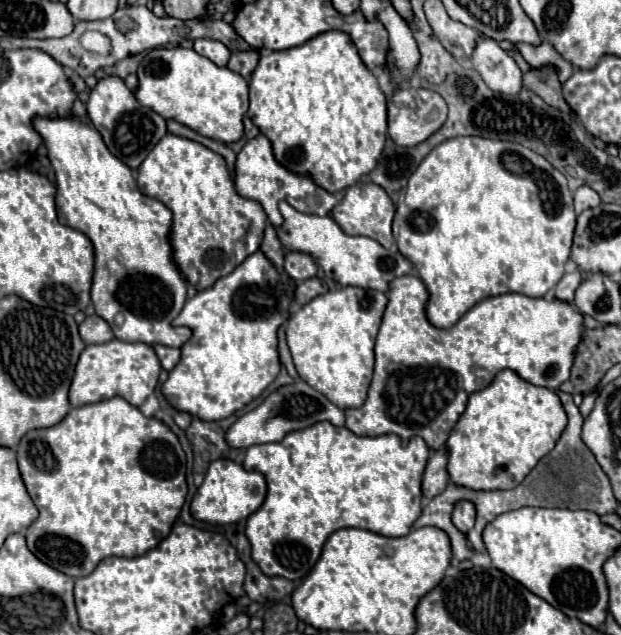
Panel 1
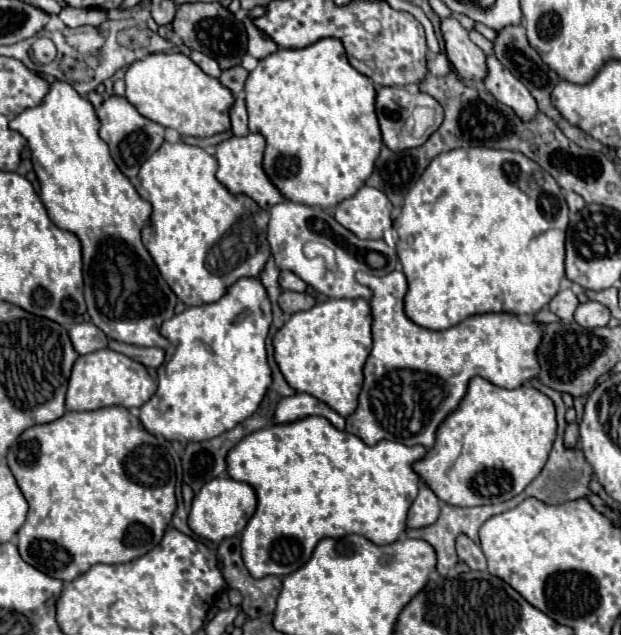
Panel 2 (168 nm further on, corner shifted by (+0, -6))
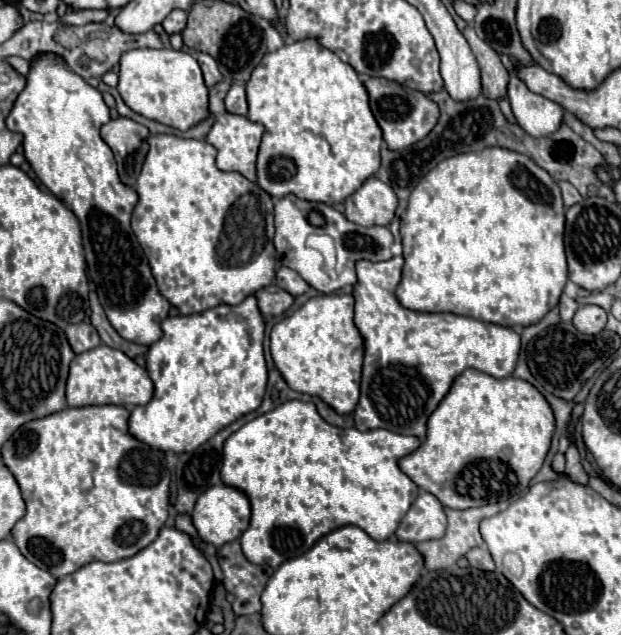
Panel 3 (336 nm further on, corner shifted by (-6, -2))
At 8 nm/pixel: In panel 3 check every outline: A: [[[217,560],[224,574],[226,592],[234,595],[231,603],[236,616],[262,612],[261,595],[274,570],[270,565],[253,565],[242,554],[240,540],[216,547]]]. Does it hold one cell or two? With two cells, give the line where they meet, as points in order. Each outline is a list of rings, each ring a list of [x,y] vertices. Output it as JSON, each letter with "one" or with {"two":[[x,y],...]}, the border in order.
{"A":"one"}

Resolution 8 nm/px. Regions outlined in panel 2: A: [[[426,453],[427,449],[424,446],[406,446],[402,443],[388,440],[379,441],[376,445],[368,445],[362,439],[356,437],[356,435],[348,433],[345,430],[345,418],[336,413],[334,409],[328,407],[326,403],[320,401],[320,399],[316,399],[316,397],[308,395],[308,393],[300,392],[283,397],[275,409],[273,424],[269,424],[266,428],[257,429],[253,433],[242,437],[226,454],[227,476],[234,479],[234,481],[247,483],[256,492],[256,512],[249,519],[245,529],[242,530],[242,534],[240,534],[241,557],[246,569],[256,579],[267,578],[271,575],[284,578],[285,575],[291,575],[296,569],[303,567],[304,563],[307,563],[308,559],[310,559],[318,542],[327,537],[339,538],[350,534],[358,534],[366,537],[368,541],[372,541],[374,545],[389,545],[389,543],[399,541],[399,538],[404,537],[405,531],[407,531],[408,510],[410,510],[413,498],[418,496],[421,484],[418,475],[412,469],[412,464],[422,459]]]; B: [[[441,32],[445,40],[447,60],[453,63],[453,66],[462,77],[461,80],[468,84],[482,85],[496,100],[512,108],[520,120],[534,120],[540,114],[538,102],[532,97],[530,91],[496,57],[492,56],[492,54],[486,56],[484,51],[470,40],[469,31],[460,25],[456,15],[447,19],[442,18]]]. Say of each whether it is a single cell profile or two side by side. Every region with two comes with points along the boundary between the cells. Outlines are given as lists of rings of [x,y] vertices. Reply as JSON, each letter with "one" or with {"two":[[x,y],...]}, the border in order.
{"A":{"two":[[273,424],[317,414],[339,430],[344,430]]},"B":{"two":[[487,56],[486,74],[482,84]]}}

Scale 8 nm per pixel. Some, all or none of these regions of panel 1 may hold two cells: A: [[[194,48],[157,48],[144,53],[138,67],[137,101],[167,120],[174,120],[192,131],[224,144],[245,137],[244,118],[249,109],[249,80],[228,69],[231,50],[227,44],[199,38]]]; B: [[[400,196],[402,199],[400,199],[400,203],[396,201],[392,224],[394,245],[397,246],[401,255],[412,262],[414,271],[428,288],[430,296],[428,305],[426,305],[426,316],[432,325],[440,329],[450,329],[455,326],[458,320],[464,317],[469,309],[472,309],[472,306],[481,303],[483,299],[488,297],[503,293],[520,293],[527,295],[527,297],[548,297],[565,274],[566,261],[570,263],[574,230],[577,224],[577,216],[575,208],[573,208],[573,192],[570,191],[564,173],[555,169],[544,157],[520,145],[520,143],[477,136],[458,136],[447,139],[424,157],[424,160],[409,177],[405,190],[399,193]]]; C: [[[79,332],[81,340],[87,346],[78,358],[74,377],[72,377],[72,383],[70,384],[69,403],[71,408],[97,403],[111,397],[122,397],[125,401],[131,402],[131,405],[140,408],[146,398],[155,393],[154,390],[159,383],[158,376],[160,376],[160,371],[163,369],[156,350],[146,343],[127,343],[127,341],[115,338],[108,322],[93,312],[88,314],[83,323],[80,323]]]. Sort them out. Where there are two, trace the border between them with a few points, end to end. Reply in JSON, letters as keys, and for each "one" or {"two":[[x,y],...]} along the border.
{"A":{"two":[[193,50],[215,64],[226,66]]},"B":"one","C":{"two":[[114,338],[100,343],[87,346]]}}

